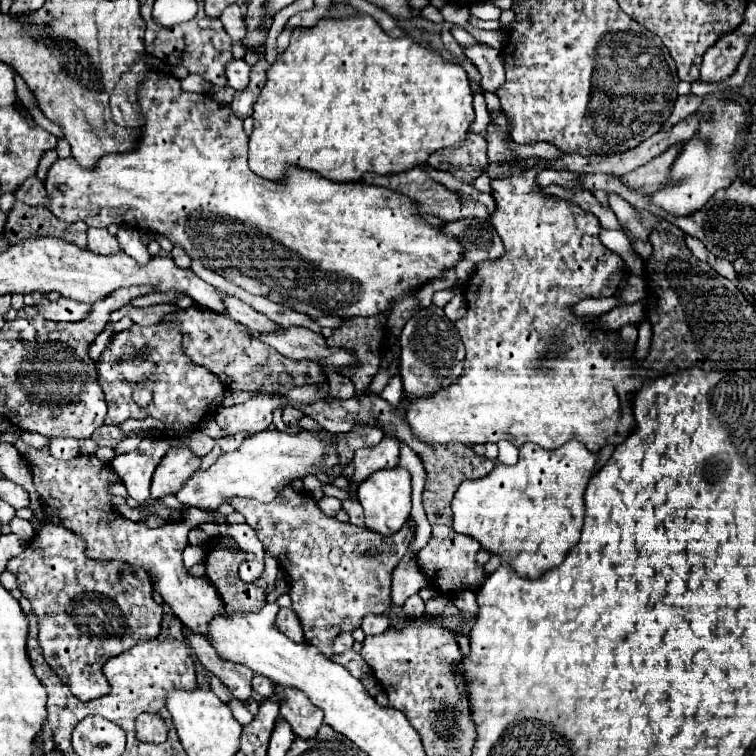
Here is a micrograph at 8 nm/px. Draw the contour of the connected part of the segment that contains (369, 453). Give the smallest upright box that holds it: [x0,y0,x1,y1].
[348,438,398,484]

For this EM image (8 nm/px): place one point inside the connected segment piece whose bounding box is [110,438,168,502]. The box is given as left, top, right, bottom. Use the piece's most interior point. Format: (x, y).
(135, 468)

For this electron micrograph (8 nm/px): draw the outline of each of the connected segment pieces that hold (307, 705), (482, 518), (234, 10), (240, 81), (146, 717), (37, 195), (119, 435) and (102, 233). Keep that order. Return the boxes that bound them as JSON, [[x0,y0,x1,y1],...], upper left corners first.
[[276,686,322,740],[452,440,598,578],[220,4,246,40],[226,58,250,90],[136,714,166,742],[14,176,46,206],[92,424,128,448],[88,228,118,256]]

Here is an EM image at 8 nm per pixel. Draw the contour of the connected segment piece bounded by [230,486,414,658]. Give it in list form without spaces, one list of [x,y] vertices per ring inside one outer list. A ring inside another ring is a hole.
[[[284,486],[280,494],[268,504],[260,504],[256,500],[230,500],[230,504],[246,518],[246,524],[256,530],[260,542],[266,548],[266,554],[276,558],[280,568],[288,574],[292,608],[302,622],[304,638],[306,642],[314,644],[324,656],[334,656],[332,642],[340,632],[354,632],[356,628],[360,628],[366,614],[384,614],[388,610],[388,604],[392,604],[392,572],[404,556],[408,542],[412,540],[412,526],[406,524],[404,528],[400,528],[400,532],[392,536],[380,536],[364,526],[354,526],[350,522],[342,524],[336,518],[328,518],[326,514],[322,514],[310,494],[296,492],[290,486]]]

